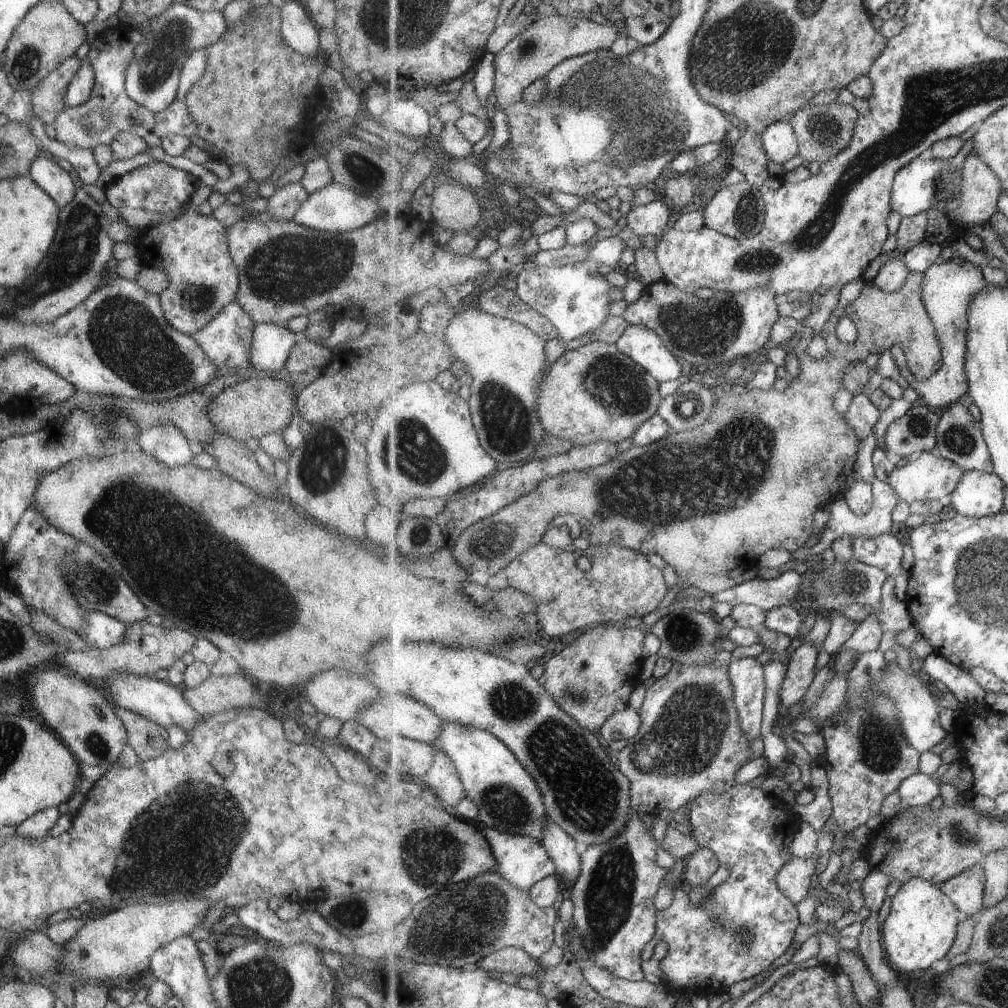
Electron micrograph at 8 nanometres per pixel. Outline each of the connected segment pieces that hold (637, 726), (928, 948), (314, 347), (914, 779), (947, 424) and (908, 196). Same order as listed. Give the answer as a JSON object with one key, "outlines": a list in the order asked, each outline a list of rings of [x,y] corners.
{"outlines":[[[[627,707],[607,719],[601,727],[600,735],[614,752],[619,752],[637,736],[641,728],[642,718],[639,710]]],[[[915,877],[904,882],[892,897],[891,909],[883,924],[882,939],[890,963],[899,972],[928,969],[935,960],[946,958],[956,942],[963,917],[960,908],[940,885]]],[[[300,337],[299,340],[290,348],[287,360],[285,361],[284,368],[292,376],[301,374],[307,368],[322,369],[332,358],[332,350],[324,347],[322,342],[314,342],[309,339]]],[[[917,773],[906,778],[898,788],[901,805],[905,807],[927,807],[939,794],[938,781],[931,775]]],[[[957,401],[942,411],[938,424],[938,441],[934,455],[946,458],[961,465],[966,471],[994,472],[994,464],[980,422],[975,422],[967,404]]],[[[915,159],[896,174],[892,190],[892,210],[902,218],[908,218],[941,204],[942,207],[947,207],[953,198],[958,198],[963,179],[963,171],[957,170],[950,159]]]]}

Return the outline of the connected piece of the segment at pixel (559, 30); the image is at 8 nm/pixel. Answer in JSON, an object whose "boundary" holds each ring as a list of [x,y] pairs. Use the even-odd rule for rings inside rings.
{"boundary":[[[551,15],[540,21],[531,21],[521,34],[496,54],[495,95],[497,109],[524,100],[524,90],[538,78],[543,78],[564,60],[585,53],[609,48],[611,42],[621,35],[628,35],[624,24],[600,25],[590,19],[578,19],[565,15]]]}

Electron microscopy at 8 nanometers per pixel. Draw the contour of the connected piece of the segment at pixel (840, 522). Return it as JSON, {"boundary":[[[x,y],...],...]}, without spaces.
{"boundary":[[[874,477],[870,485],[873,490],[873,508],[868,515],[856,515],[845,500],[833,501],[831,516],[827,522],[828,529],[819,541],[819,548],[822,543],[825,550],[827,543],[834,542],[841,534],[857,538],[890,532],[894,527],[894,510],[901,498],[887,481]]]}

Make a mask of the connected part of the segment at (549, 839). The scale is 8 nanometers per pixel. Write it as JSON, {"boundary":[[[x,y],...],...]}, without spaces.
{"boundary":[[[553,819],[544,824],[542,840],[549,856],[555,861],[559,878],[577,880],[582,871],[582,849],[578,842]]]}

